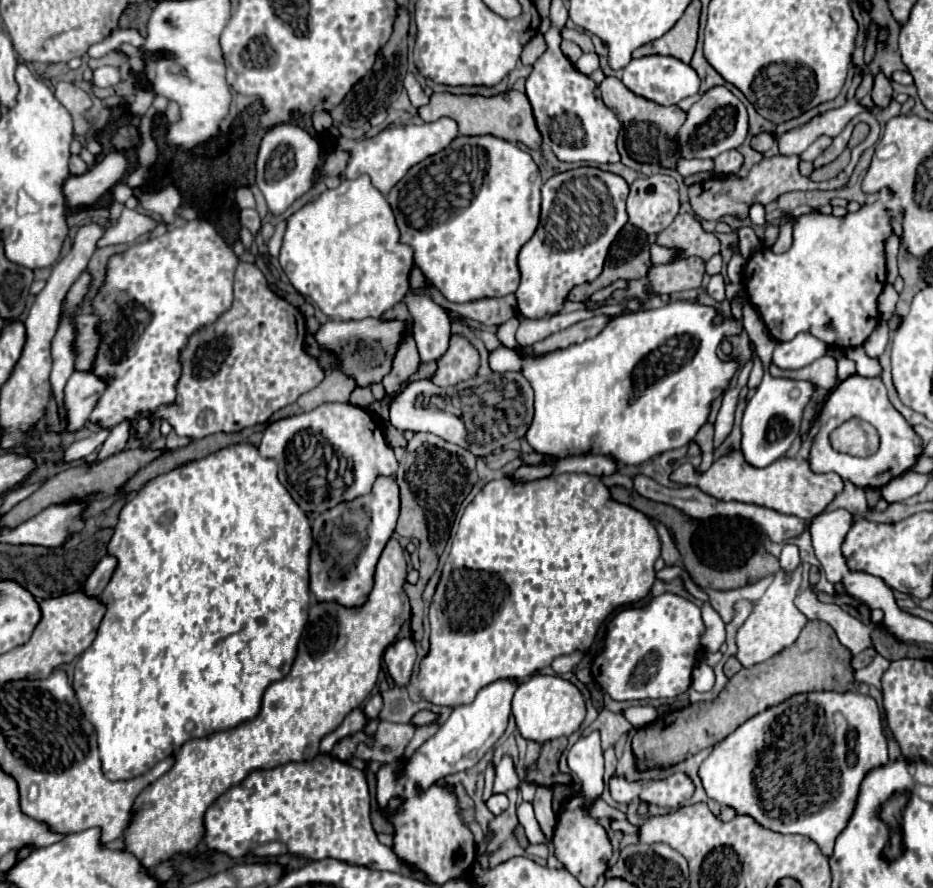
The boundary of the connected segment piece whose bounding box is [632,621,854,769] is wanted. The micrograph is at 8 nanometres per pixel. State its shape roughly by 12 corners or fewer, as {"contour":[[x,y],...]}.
{"contour":[[822,621],[712,703],[636,731],[640,769],[670,767],[810,691],[854,689],[852,653]]}

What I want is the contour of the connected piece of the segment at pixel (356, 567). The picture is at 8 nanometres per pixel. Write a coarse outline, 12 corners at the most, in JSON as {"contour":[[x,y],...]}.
{"contour":[[398,485],[312,521],[318,603],[368,601],[400,513]]}

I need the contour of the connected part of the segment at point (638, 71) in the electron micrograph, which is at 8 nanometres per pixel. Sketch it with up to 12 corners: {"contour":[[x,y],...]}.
{"contour":[[664,55],[632,59],[622,83],[658,105],[698,93],[690,65]]}

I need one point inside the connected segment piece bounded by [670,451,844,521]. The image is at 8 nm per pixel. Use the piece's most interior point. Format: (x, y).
(789, 486)

